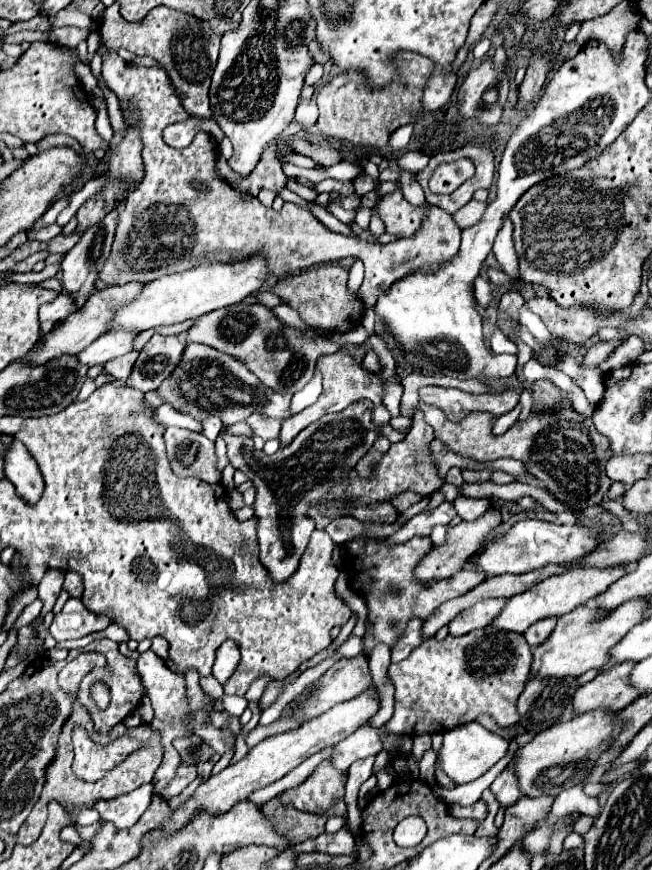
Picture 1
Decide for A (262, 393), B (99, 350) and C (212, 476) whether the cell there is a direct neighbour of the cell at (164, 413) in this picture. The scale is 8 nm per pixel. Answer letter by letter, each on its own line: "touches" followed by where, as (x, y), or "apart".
A: touches (182, 412)
B: apart
C: touches (184, 428)

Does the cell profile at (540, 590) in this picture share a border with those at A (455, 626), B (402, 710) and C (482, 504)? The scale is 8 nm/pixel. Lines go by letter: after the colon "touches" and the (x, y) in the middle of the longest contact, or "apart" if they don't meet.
A: touches (497, 613)
B: touches (504, 631)
C: apart

